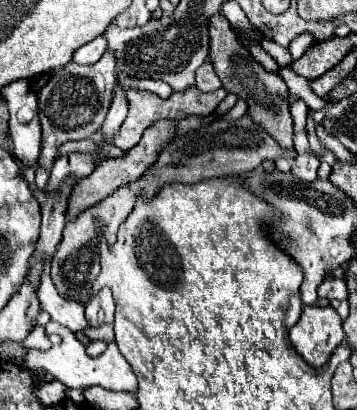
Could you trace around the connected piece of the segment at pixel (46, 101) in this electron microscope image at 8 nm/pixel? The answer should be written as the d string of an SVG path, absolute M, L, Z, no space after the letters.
M105 51L103 57L87 67L77 63L67 63L61 71L57 71L49 83L39 91L39 115L43 127L43 143L39 153L39 165L51 169L53 161L57 159L57 149L65 141L85 139L99 131L103 125L103 117L107 115L111 95L115 87L115 57L111 51Z

